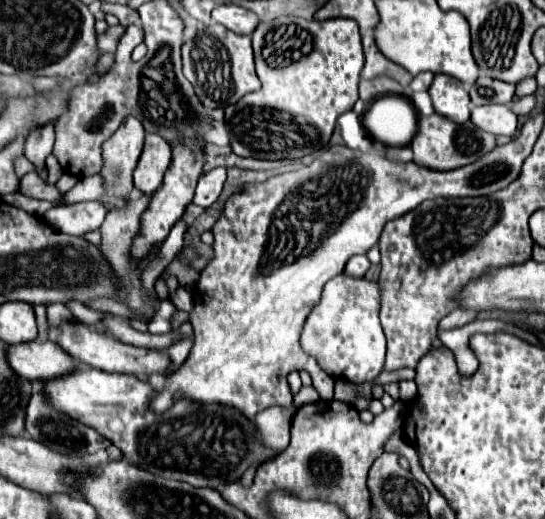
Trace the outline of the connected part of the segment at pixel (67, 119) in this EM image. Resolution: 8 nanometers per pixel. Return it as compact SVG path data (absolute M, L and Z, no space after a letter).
M117 52L115 64L103 78L99 78L97 82L75 86L69 94L67 110L55 126L57 140L53 154L61 164L63 172L71 172L79 178L97 174L103 164L101 142L107 140L121 126L125 116L135 114L135 110L139 110L139 98L143 98L143 74L139 74L139 66L135 66L135 62L117 64Z

